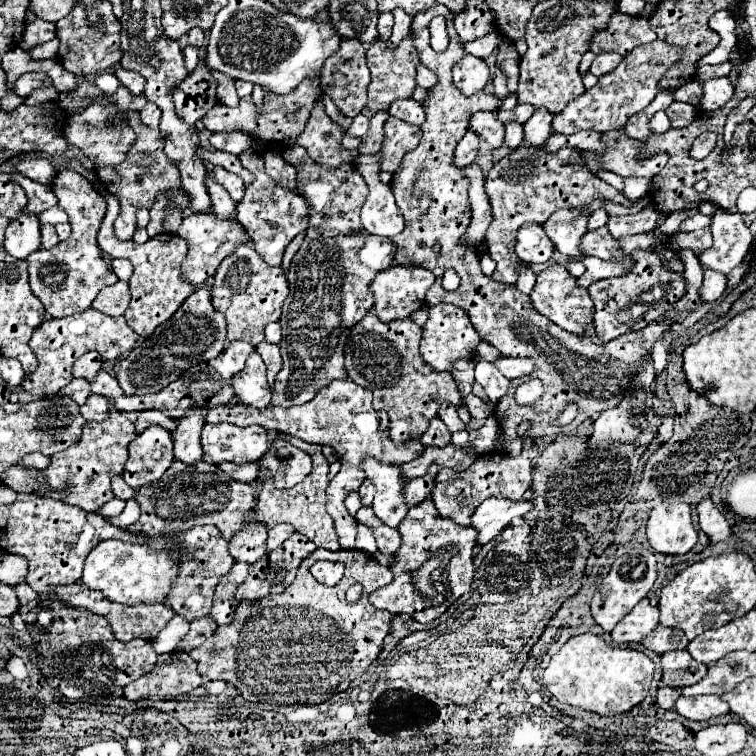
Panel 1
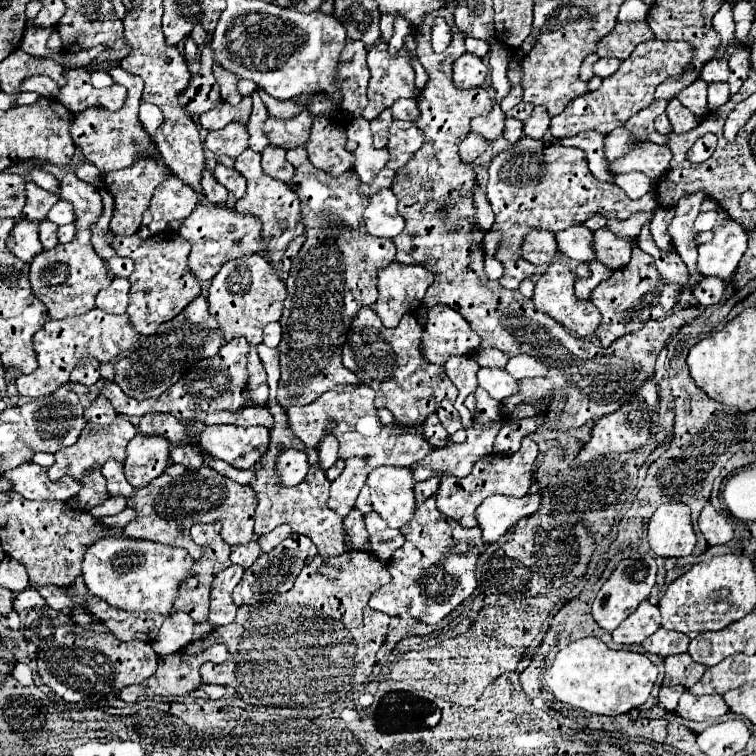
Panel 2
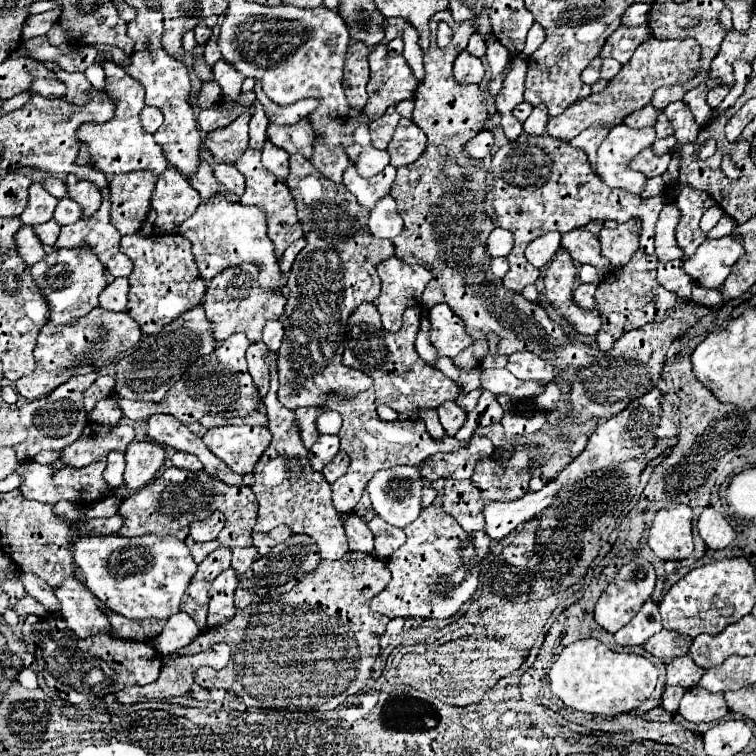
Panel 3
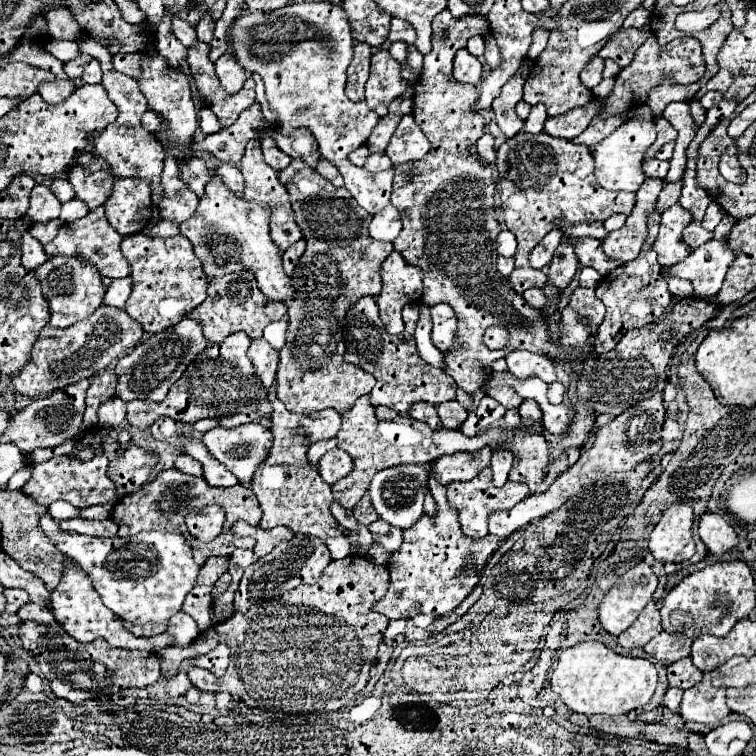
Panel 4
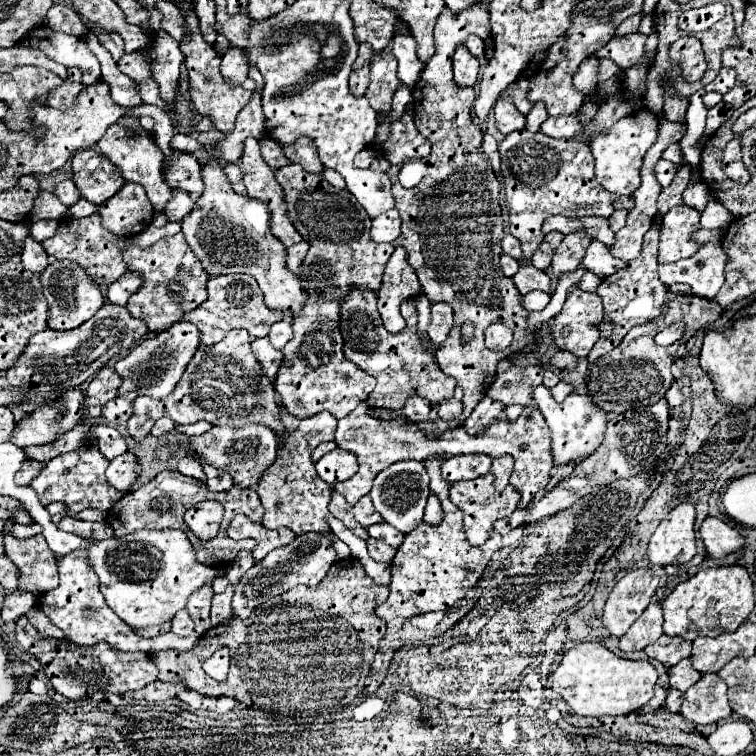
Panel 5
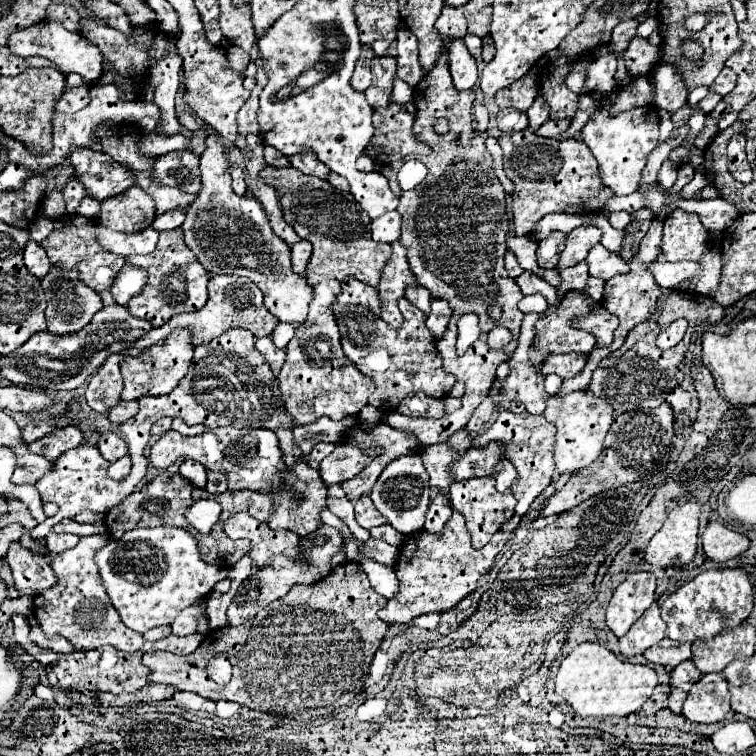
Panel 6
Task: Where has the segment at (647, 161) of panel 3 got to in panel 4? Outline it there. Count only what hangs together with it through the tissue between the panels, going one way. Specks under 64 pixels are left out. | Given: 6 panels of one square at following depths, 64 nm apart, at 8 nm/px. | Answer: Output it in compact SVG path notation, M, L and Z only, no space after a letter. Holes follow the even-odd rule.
M656 158L642 160L642 170L650 178L662 178L664 180L664 176L668 172L668 162L666 160L656 160Z

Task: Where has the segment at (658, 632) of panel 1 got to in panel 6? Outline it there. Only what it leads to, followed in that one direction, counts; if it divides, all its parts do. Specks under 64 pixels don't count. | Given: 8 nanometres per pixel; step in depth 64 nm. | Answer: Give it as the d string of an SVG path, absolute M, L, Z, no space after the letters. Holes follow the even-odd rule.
M662 638L658 644L654 644L652 648L648 648L644 652L648 662L656 662L662 664L668 672L672 668L676 668L680 662L690 658L690 644L686 642L676 642L670 638Z

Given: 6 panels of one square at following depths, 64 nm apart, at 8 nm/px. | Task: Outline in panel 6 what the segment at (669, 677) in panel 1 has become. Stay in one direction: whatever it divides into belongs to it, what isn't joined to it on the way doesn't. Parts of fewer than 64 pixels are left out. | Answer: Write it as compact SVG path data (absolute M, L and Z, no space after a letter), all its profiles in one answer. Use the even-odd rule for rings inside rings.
M684 660L684 662L680 662L680 664L670 672L670 686L688 692L690 686L700 680L700 676L702 676L702 674L700 674L698 668L694 666L694 662L692 662L692 660Z

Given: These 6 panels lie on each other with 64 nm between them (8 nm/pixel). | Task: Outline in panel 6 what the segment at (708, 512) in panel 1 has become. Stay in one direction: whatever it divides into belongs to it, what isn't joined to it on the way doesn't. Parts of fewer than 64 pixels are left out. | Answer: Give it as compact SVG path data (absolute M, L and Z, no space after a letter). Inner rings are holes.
M710 520L702 534L702 548L706 556L714 562L724 562L734 556L740 556L748 546L750 540L744 534L734 532L716 520Z

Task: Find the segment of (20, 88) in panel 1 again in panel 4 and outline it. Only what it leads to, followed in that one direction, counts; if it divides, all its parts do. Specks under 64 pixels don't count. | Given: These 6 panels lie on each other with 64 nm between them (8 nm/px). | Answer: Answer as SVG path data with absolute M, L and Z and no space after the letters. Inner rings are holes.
M52 80L52 82L42 82L38 86L38 94L50 104L66 100L72 92L74 92L74 84L70 80Z

